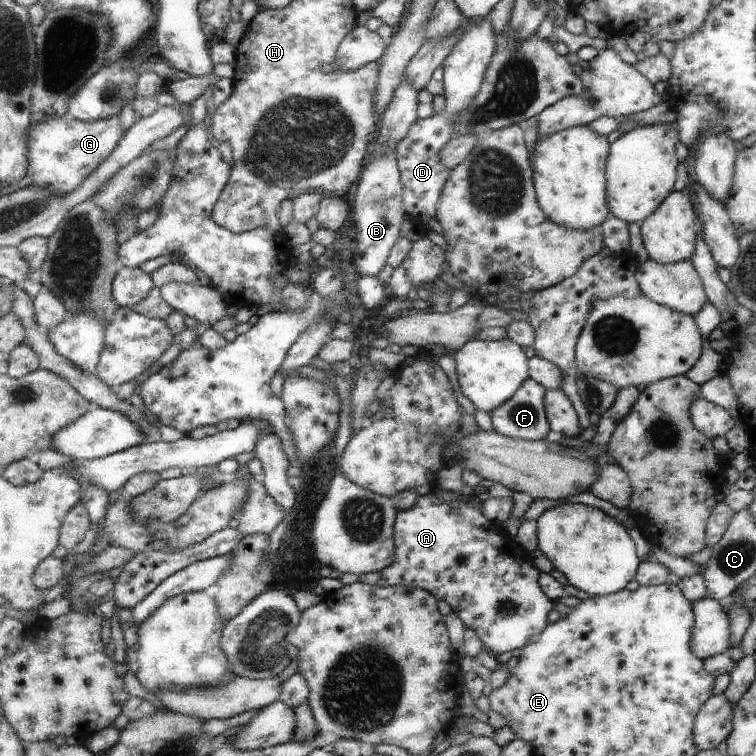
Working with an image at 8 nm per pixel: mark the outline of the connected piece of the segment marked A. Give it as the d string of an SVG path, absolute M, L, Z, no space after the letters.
M431 488L429 493L419 496L415 508L399 509L395 522L394 564L379 572L361 575L359 581L378 587L403 585L430 591L439 601L447 602L465 628L474 630L485 649L496 657L535 642L549 626L554 602L539 584L540 572L535 568L530 552L516 538L505 536L497 523L483 514L483 497L461 495L461 500L439 501L435 491Z

